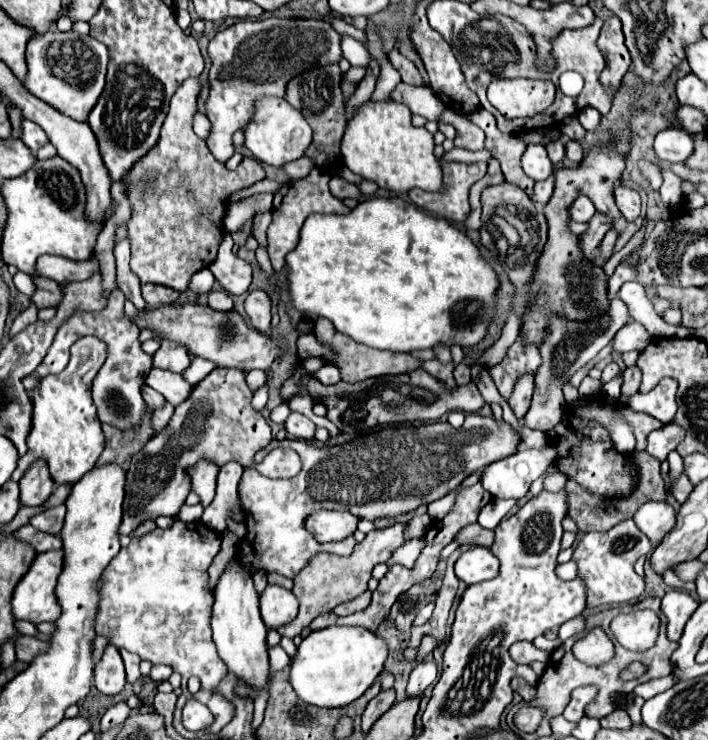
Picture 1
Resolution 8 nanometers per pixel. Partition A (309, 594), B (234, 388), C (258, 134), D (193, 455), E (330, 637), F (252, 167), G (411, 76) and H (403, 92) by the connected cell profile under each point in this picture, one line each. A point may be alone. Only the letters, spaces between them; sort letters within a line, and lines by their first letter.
A
B D
C
E
F
G
H

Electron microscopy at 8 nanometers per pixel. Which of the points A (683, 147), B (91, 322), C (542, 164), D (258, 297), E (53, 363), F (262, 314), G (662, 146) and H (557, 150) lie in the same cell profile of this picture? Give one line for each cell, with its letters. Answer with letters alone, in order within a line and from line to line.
A G
B E
C
D F
H

